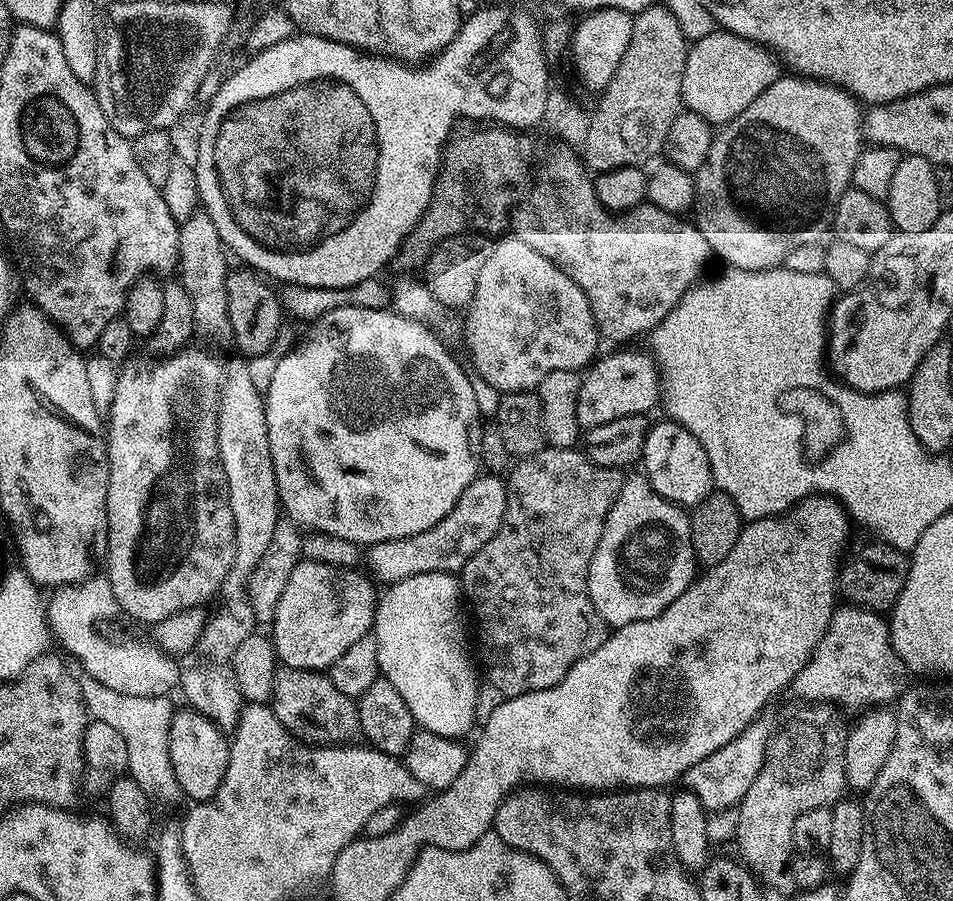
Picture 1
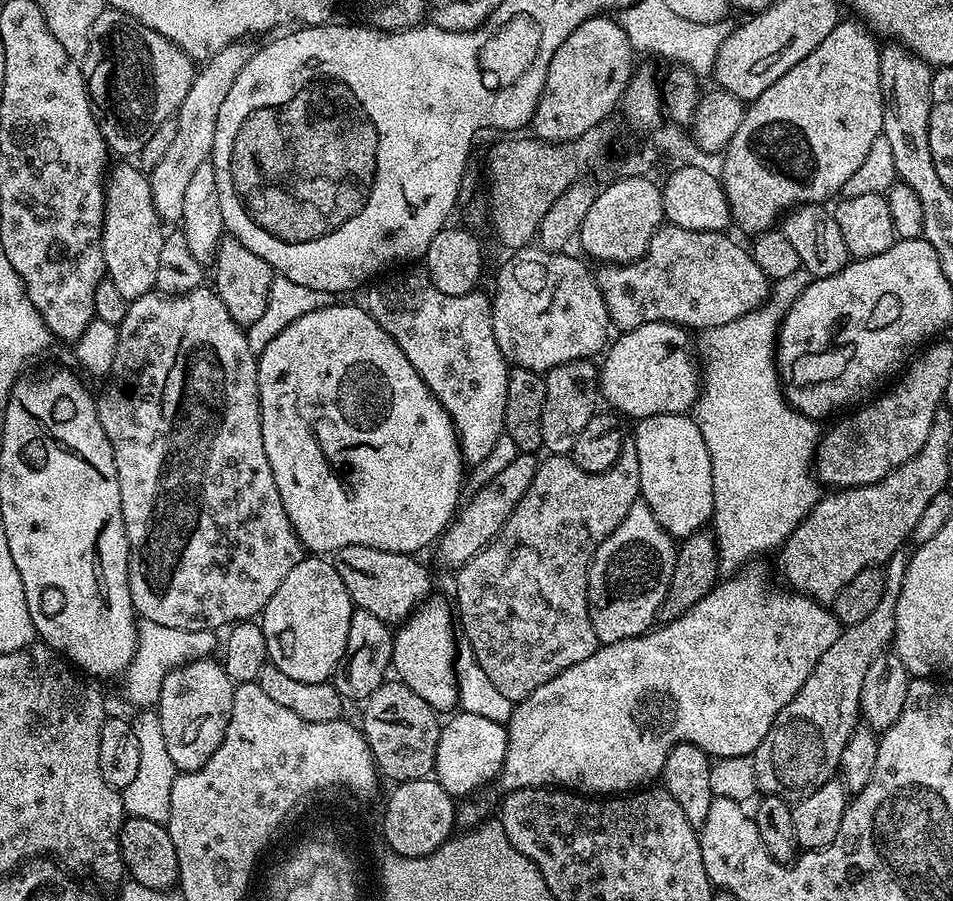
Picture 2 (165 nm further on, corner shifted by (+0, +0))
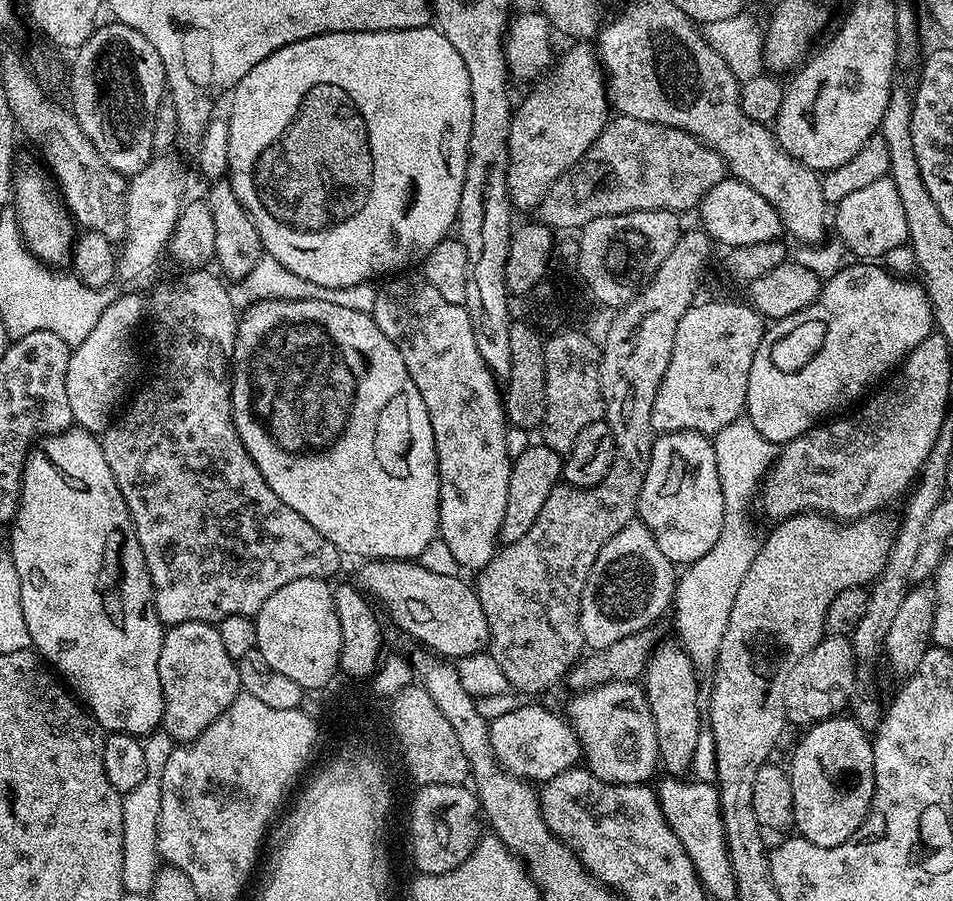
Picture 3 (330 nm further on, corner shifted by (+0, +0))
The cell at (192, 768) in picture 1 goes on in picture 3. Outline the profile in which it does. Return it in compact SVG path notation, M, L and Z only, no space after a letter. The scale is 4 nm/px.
M182 622L181 624L171 625L165 631L164 641L162 642L162 654L158 654L158 682L162 682L162 698L164 699L163 731L168 734L172 741L175 741L180 746L188 744L191 740L196 740L198 734L202 734L202 730L206 730L206 726L210 726L210 722L218 719L230 706L230 702L234 702L234 698L241 695L242 692L240 679L238 678L238 670L236 669L236 661L230 658L230 654L226 654L219 627L215 624L207 624L206 622Z

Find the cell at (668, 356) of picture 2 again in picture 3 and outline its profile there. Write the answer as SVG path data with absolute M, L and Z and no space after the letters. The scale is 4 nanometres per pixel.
M712 300L709 304L693 303L692 307L682 314L682 320L678 322L678 330L674 333L674 350L670 354L670 366L666 366L666 374L662 378L662 386L658 386L658 394L654 398L654 414L650 414L652 428L657 434L666 432L702 432L715 434L721 432L726 426L733 424L735 420L741 419L746 408L746 390L750 382L750 366L754 363L754 354L762 342L766 331L766 321L751 304L736 300Z

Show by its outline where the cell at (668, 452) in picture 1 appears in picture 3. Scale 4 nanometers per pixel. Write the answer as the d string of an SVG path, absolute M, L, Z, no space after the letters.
M666 432L652 443L650 470L642 482L638 520L654 534L658 550L673 566L687 566L718 542L724 525L722 482L718 482L715 443L702 432Z

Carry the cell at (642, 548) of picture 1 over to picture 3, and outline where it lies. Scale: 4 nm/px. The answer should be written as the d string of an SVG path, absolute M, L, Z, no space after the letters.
M633 522L618 530L602 546L582 590L580 625L585 645L592 650L605 648L638 630L653 627L667 608L669 611L677 579L673 564L658 550L658 542L654 542L648 527Z

